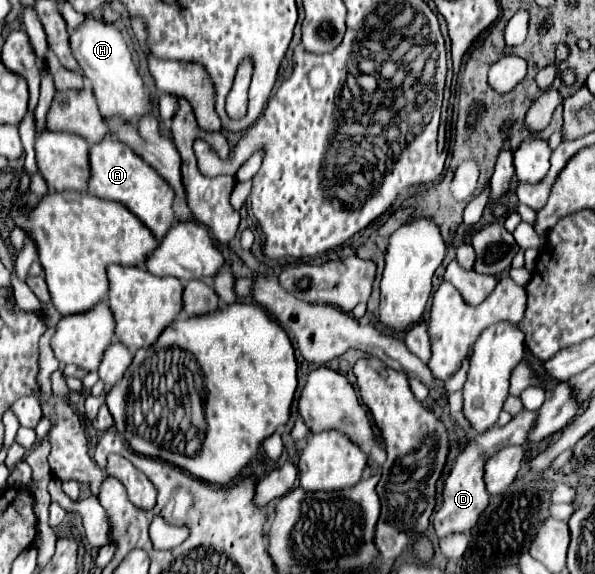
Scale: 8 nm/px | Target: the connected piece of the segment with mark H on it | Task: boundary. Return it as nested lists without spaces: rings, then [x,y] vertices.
[[[85,16],[83,24],[69,32],[69,46],[73,58],[83,70],[85,78],[93,86],[99,110],[103,116],[119,116],[121,120],[139,120],[143,114],[151,112],[151,98],[143,88],[143,80],[137,74],[131,52],[121,36],[121,32],[111,22],[101,22],[99,18]]]

